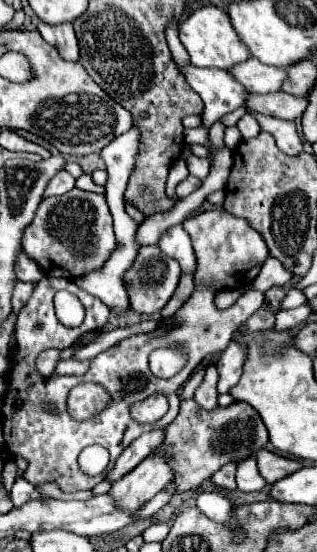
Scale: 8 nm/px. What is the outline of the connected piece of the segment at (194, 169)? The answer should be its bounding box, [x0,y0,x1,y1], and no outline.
[186,155,210,181]

